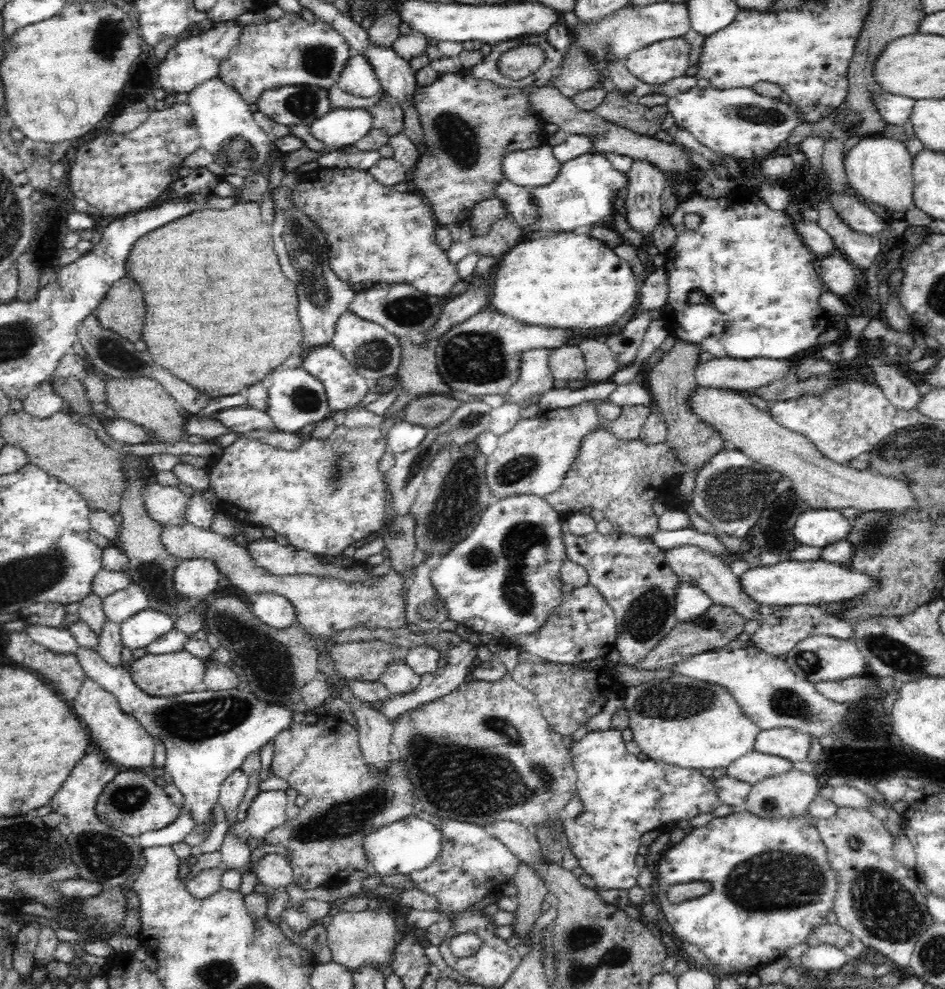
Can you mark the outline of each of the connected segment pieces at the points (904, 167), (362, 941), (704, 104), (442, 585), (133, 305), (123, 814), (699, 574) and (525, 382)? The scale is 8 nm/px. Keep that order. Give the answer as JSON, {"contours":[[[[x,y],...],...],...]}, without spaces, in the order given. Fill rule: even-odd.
{"contours":[[[[880,134],[862,137],[843,160],[849,184],[868,200],[887,211],[906,212],[913,205],[913,158],[903,141]]],[[[370,906],[366,910],[354,912],[340,910],[332,917],[327,927],[331,960],[346,967],[350,972],[354,972],[356,968],[364,964],[373,964],[384,969],[395,952],[397,928],[400,925],[399,921],[380,907],[373,909]]],[[[710,85],[703,89],[694,86],[672,96],[665,105],[679,128],[689,130],[704,146],[737,159],[765,158],[801,124],[792,105],[758,94],[753,87],[722,90]]],[[[512,494],[493,500],[482,512],[474,530],[448,554],[434,561],[430,580],[438,597],[446,604],[448,620],[480,634],[491,634],[494,640],[516,647],[509,642],[514,636],[538,632],[563,602],[565,593],[561,590],[560,568],[566,560],[560,513],[536,494]]],[[[128,275],[119,278],[96,306],[98,321],[107,330],[134,343],[143,339],[144,300],[141,286]]],[[[126,769],[119,772],[112,781],[106,784],[104,792],[98,795],[96,802],[98,819],[122,831],[128,837],[139,838],[146,832],[161,830],[169,826],[180,816],[180,809],[174,806],[174,800],[166,795],[161,786],[140,770]]],[[[686,545],[665,551],[668,565],[678,575],[681,582],[688,582],[701,588],[712,600],[713,604],[730,606],[736,609],[746,620],[756,620],[760,625],[766,615],[758,613],[760,605],[752,601],[740,586],[739,577],[729,567],[729,562],[714,556],[703,548]]],[[[533,349],[524,352],[519,368],[518,381],[504,395],[506,403],[527,402],[534,396],[542,396],[555,389],[554,376],[549,367],[550,351]]]]}

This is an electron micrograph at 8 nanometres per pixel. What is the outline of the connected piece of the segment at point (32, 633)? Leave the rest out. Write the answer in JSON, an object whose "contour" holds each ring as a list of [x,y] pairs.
{"contour":[[[25,622],[26,633],[32,640],[56,654],[74,654],[80,645],[68,628],[52,628],[50,626],[34,626]]]}

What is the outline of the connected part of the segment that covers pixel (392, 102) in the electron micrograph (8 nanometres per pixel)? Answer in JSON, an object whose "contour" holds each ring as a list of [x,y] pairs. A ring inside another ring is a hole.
{"contour":[[[386,93],[378,102],[366,107],[372,115],[373,126],[386,131],[388,136],[403,130],[404,112],[402,105]]]}

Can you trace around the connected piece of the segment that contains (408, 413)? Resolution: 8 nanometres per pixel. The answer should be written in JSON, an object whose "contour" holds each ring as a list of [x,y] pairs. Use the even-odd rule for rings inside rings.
{"contour":[[[421,395],[414,397],[403,408],[403,420],[426,428],[432,428],[442,424],[456,407],[463,402],[443,395]]]}

